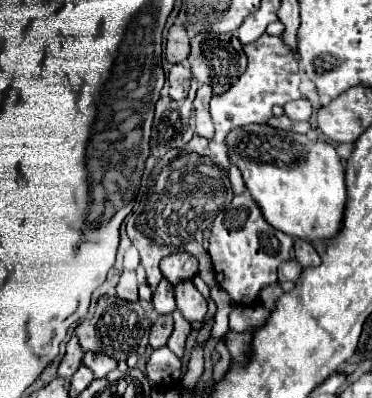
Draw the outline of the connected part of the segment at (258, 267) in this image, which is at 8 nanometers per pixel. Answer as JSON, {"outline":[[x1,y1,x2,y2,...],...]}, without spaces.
{"outline":[[243,193,243,195,235,195,233,201,219,211,219,215,213,221,213,229,211,229,213,237,209,237,209,255,213,259,213,269,215,275,221,283,221,287,231,295,231,299,239,305,247,305,253,303,259,289,265,285,273,285,277,281,277,267,283,261,289,261,293,257,293,239,277,229,273,229,263,217,259,207,253,203,253,199]]}

